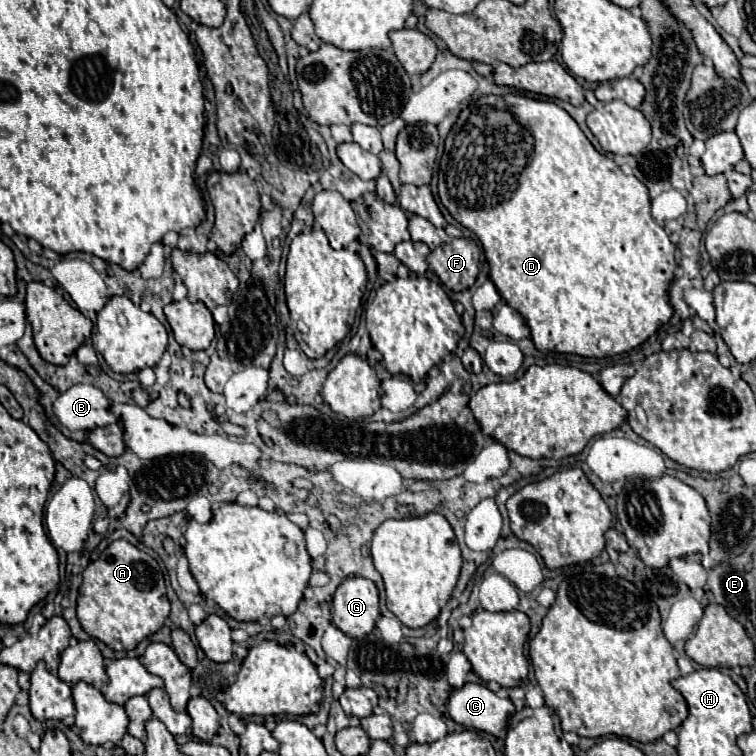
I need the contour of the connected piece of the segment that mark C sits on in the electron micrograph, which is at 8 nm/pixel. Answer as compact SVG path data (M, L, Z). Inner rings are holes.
M466 683L462 689L452 691L446 707L456 723L498 739L506 737L508 721L514 715L510 699L500 699L486 685L478 683Z

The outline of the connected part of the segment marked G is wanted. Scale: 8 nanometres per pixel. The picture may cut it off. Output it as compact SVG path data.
M344 579L332 599L332 623L348 637L364 637L374 629L378 611L378 589L370 579Z

